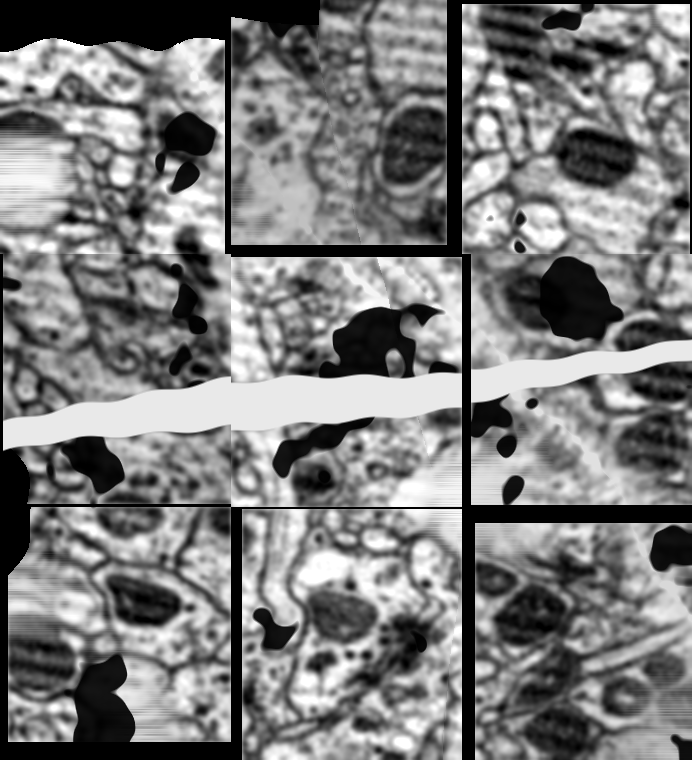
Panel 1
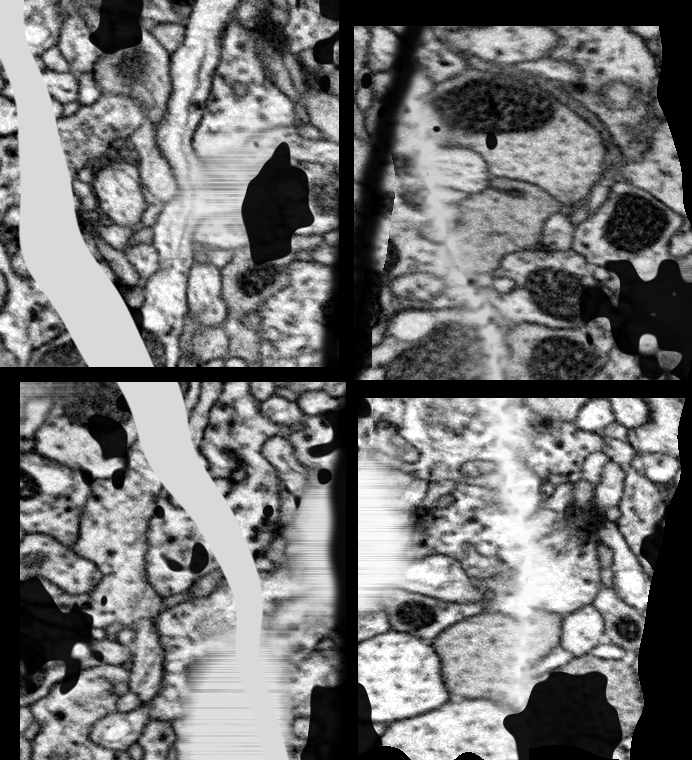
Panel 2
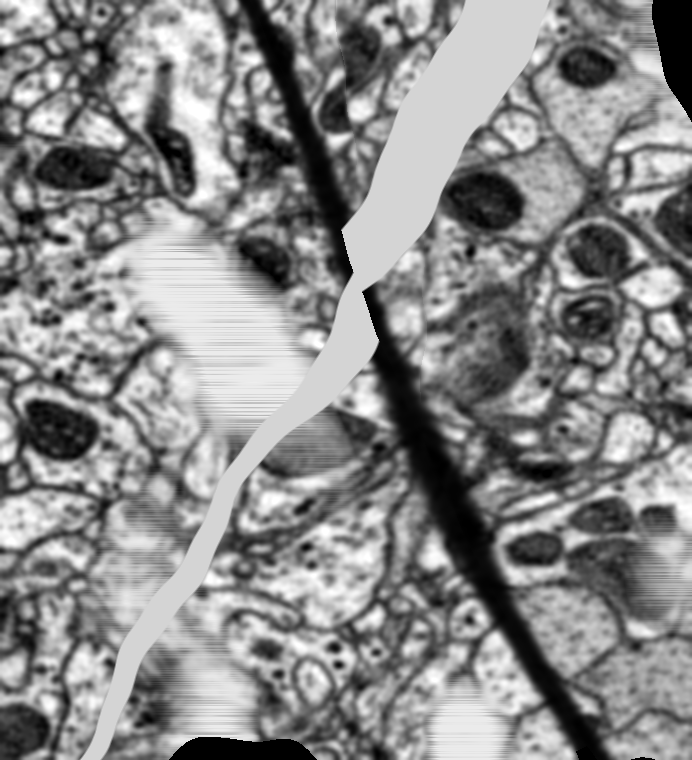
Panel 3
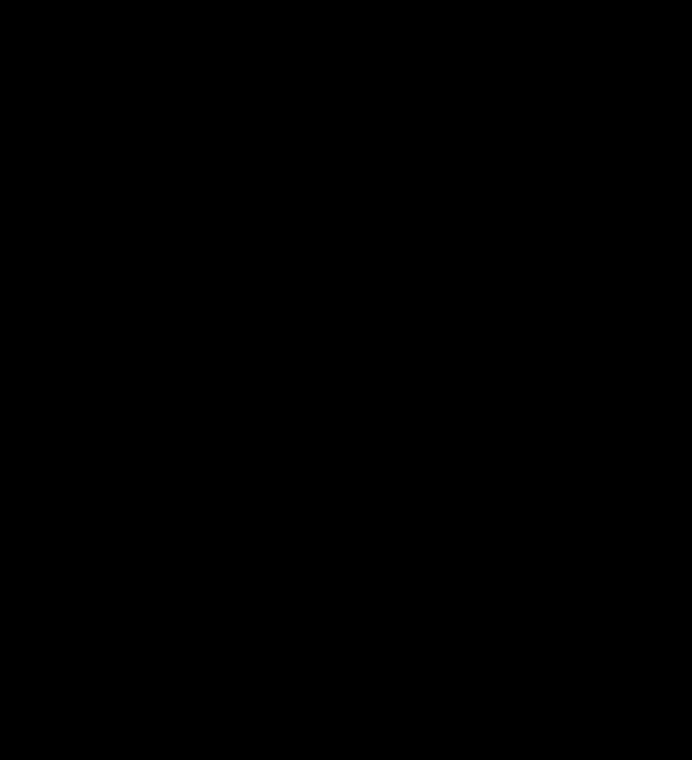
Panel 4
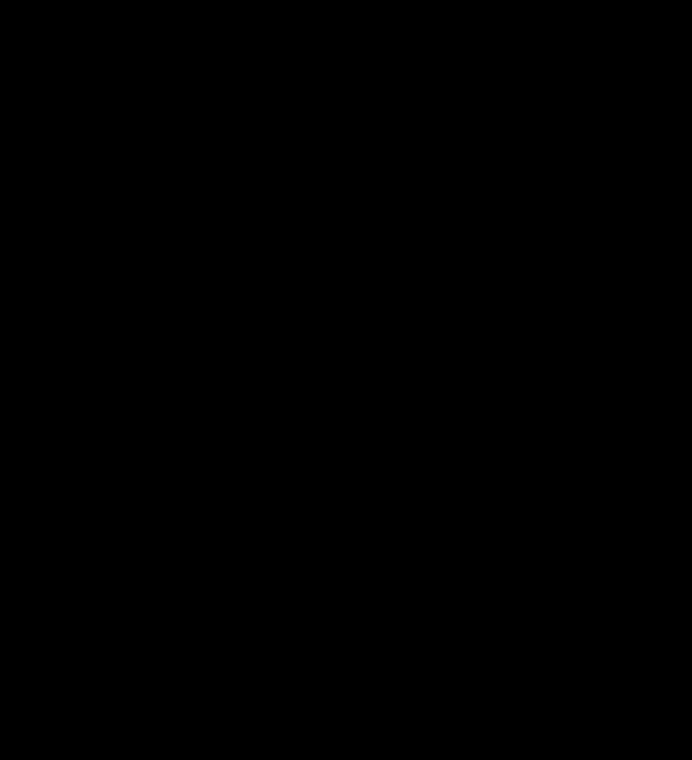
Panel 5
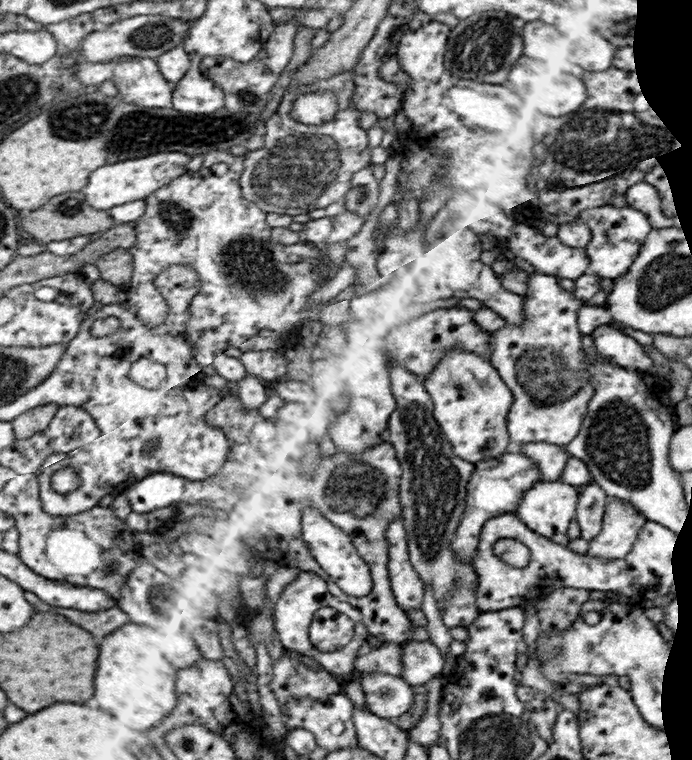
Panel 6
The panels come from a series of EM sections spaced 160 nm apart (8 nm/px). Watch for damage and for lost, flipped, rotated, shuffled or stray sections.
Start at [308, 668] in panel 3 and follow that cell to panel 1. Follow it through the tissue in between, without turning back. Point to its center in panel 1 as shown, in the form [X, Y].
[367, 757]

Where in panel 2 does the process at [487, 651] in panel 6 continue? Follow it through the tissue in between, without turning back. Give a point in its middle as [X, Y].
[64, 759]

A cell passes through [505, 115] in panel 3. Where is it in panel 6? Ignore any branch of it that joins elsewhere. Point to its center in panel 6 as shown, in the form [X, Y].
[114, 185]

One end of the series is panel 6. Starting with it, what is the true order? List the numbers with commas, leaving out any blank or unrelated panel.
6, 2, 1, 3

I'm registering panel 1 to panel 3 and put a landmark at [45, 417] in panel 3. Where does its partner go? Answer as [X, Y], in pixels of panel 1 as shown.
[125, 592]

